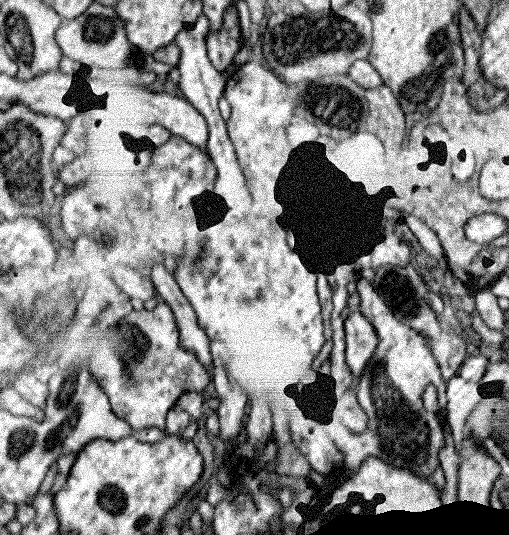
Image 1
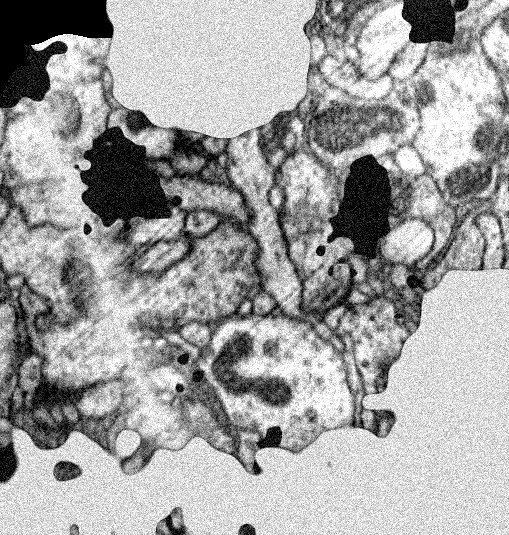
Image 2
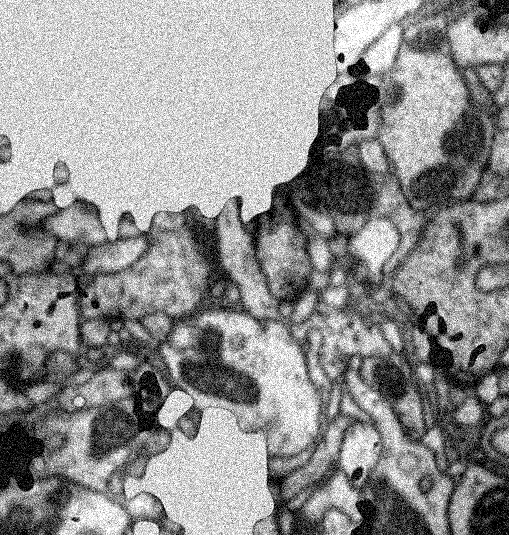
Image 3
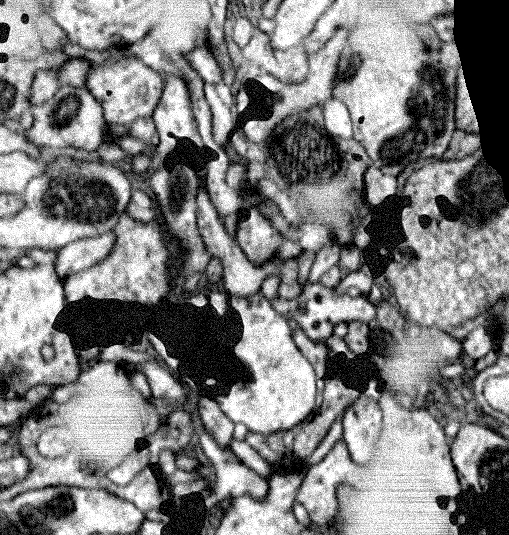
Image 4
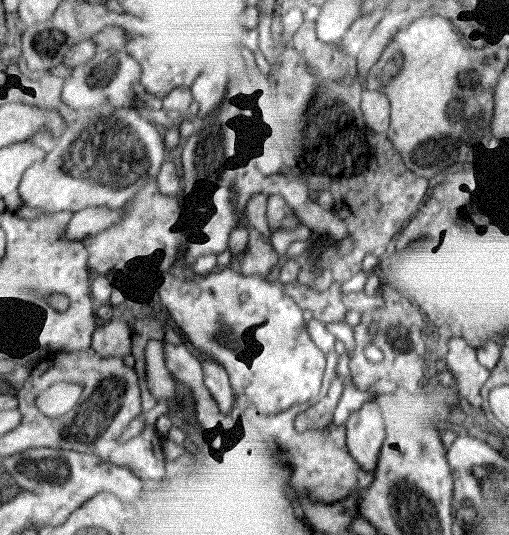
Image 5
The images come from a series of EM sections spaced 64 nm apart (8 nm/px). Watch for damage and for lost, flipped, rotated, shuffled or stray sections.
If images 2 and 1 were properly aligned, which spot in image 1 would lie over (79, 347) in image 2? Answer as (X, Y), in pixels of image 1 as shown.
(21, 235)

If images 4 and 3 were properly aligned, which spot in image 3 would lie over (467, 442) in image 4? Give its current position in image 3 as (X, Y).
(464, 486)

